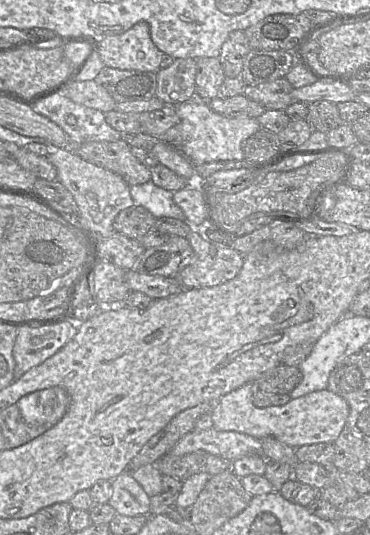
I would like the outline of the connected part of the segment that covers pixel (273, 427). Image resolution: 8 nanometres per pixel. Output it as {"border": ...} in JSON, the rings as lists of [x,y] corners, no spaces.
{"border":[[[255,383],[245,384],[214,403],[211,410],[213,428],[218,431],[235,431],[258,440],[271,436],[296,449],[303,445],[334,443],[347,426],[348,403],[328,388],[314,391],[291,400],[282,406],[258,408],[252,402]]]}

